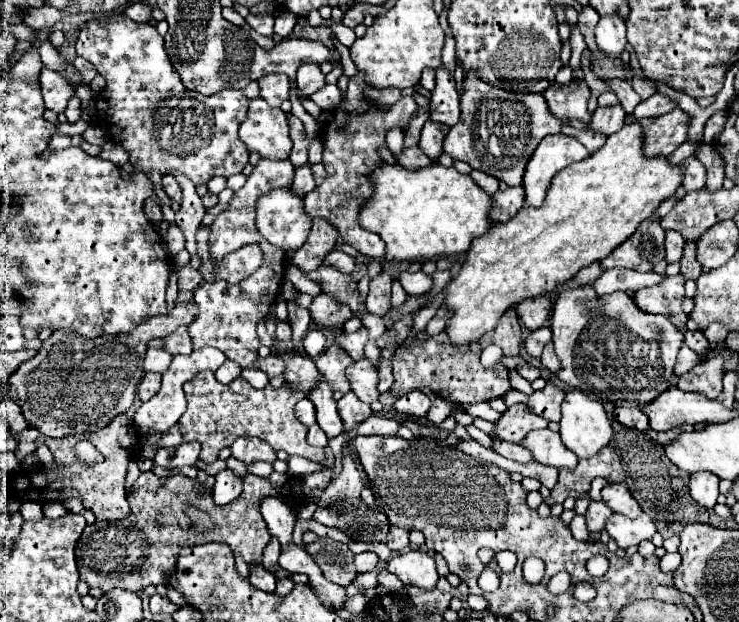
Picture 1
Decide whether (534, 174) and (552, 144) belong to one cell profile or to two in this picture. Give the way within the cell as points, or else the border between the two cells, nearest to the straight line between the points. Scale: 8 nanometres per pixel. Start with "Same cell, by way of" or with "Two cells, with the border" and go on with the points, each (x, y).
Same cell, by way of (548, 160)

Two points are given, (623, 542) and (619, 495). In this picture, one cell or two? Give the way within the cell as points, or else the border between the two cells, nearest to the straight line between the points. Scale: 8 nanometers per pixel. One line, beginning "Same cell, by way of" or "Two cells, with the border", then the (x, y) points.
Two cells, with the border (614, 512), (621, 515), (626, 515), (631, 519), (636, 519), (640, 512)

